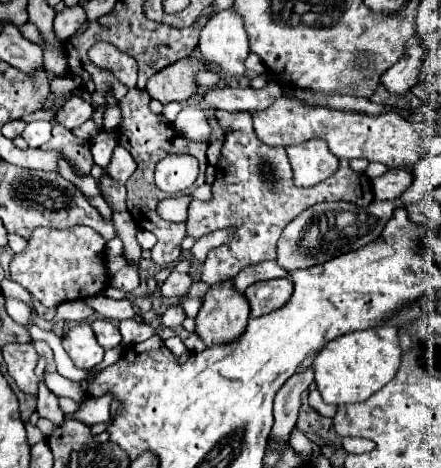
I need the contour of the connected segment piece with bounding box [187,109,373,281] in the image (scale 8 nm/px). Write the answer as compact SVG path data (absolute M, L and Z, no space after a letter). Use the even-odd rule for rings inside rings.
M215 111L215 121L219 123L219 127L225 131L225 147L221 149L221 159L217 163L217 173L215 173L215 183L213 183L213 199L207 203L201 201L191 201L189 205L189 231L187 235L193 235L195 239L199 239L201 235L215 231L215 229L223 229L223 227L237 227L237 235L233 237L233 241L211 249L207 253L205 259L205 267L201 273L201 281L207 281L207 277L213 277L215 281L223 281L229 279L231 275L237 275L237 271L249 263L259 263L265 259L275 259L275 247L277 247L277 239L281 237L281 231L285 229L287 223L291 223L293 217L297 217L299 213L303 213L305 209L323 203L323 201L349 201L349 203L359 203L359 205L367 205L373 199L371 193L371 179L365 173L355 173L349 169L349 161L341 161L339 169L335 175L331 175L329 179L313 185L313 187L297 187L293 183L293 173L289 167L289 159L283 147L271 147L261 143L255 135L253 135L252 115L247 111Z

